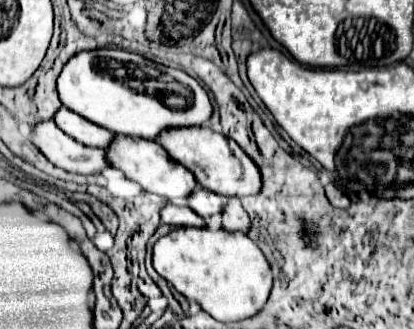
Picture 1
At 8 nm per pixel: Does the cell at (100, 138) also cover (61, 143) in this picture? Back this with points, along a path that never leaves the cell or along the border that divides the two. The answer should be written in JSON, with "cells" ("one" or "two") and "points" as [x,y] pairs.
{"cells":"two","points":[[54,120],[55,124],[67,136],[74,138],[77,142],[81,142],[85,146],[107,149]]}

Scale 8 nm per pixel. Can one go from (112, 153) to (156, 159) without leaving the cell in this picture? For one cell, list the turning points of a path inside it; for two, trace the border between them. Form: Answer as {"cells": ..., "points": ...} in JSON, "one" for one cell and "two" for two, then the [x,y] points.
{"cells":"one","points":[[134,157]]}

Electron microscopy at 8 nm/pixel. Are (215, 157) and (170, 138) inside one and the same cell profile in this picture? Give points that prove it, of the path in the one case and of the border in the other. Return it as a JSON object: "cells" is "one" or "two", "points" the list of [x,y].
{"cells":"one","points":[[193,138]]}

